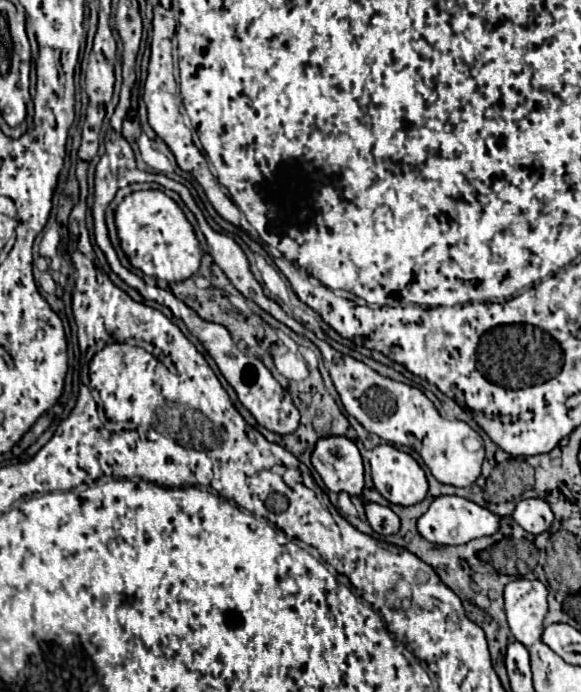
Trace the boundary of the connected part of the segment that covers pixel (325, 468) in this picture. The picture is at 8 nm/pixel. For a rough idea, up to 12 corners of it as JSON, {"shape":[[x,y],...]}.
{"shape":[[341,435],[321,437],[311,463],[333,493],[363,491],[363,459]]}

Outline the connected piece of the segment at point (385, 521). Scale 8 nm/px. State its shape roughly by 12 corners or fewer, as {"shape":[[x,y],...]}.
{"shape":[[369,503],[367,519],[379,535],[399,531],[389,507]]}

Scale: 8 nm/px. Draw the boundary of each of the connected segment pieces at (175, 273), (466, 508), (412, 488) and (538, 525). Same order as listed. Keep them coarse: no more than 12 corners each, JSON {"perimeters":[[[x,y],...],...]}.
{"perimeters":[[[163,191],[115,209],[129,263],[159,281],[199,271],[201,247]],[[457,495],[437,497],[417,531],[437,545],[495,535],[501,517]],[[395,449],[371,451],[375,489],[391,503],[427,495],[419,463]],[[521,499],[511,519],[539,535],[554,514],[546,501]]]}

